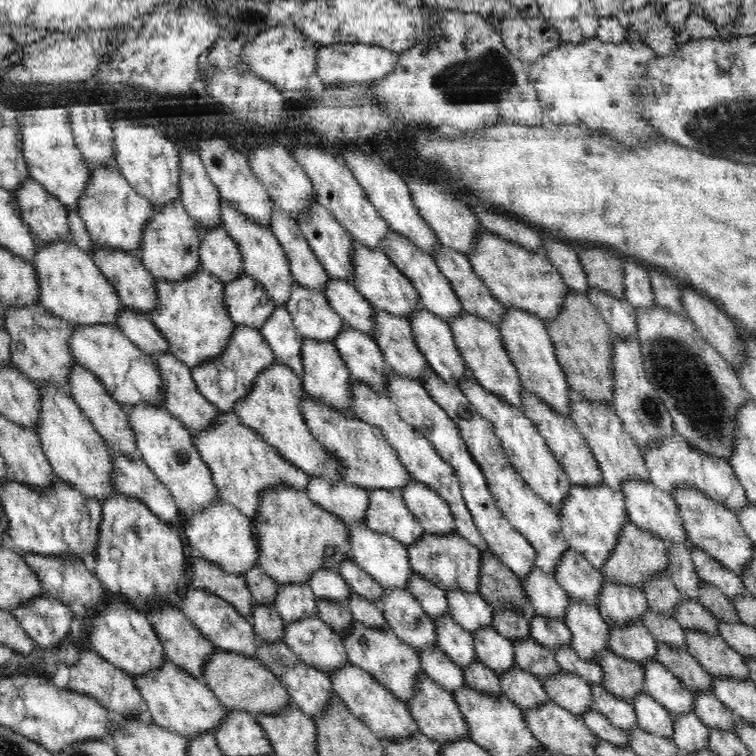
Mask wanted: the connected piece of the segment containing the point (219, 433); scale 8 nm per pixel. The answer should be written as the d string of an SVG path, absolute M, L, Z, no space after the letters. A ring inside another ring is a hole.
M222 410L210 430L190 430L190 434L200 457L212 471L212 480L221 500L236 507L250 520L258 515L268 486L284 484L302 491L308 488L309 474L282 458L276 448L264 442L253 428L242 424L233 410Z

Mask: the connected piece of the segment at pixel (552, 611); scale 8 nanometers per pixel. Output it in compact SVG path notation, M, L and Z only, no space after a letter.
M536 566L528 581L522 585L534 614L564 621L571 596L558 584L554 576L546 574Z

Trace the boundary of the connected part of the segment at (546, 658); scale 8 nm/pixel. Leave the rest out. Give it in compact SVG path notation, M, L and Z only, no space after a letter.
M532 637L514 642L513 646L517 665L539 679L554 676L563 670L556 660L555 652L540 645Z

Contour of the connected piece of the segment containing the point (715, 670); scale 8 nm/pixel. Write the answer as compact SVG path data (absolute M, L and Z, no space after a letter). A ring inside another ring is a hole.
M685 629L687 650L706 672L713 677L732 680L750 679L750 669L742 655L732 649L721 636L712 636L692 629Z

